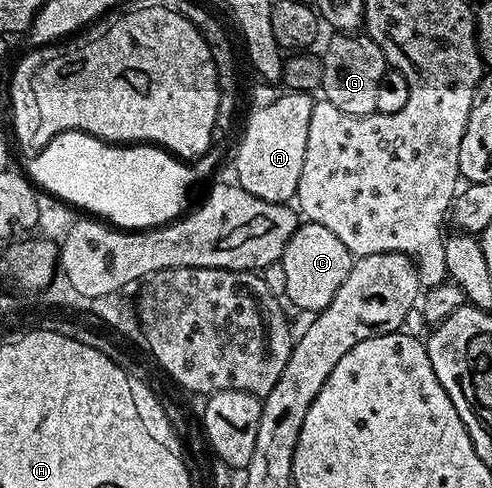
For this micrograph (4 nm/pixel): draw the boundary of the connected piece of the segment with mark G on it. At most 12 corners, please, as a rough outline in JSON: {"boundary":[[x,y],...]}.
{"boundary":[[336,33],[320,55],[323,98],[375,115],[386,51]]}

